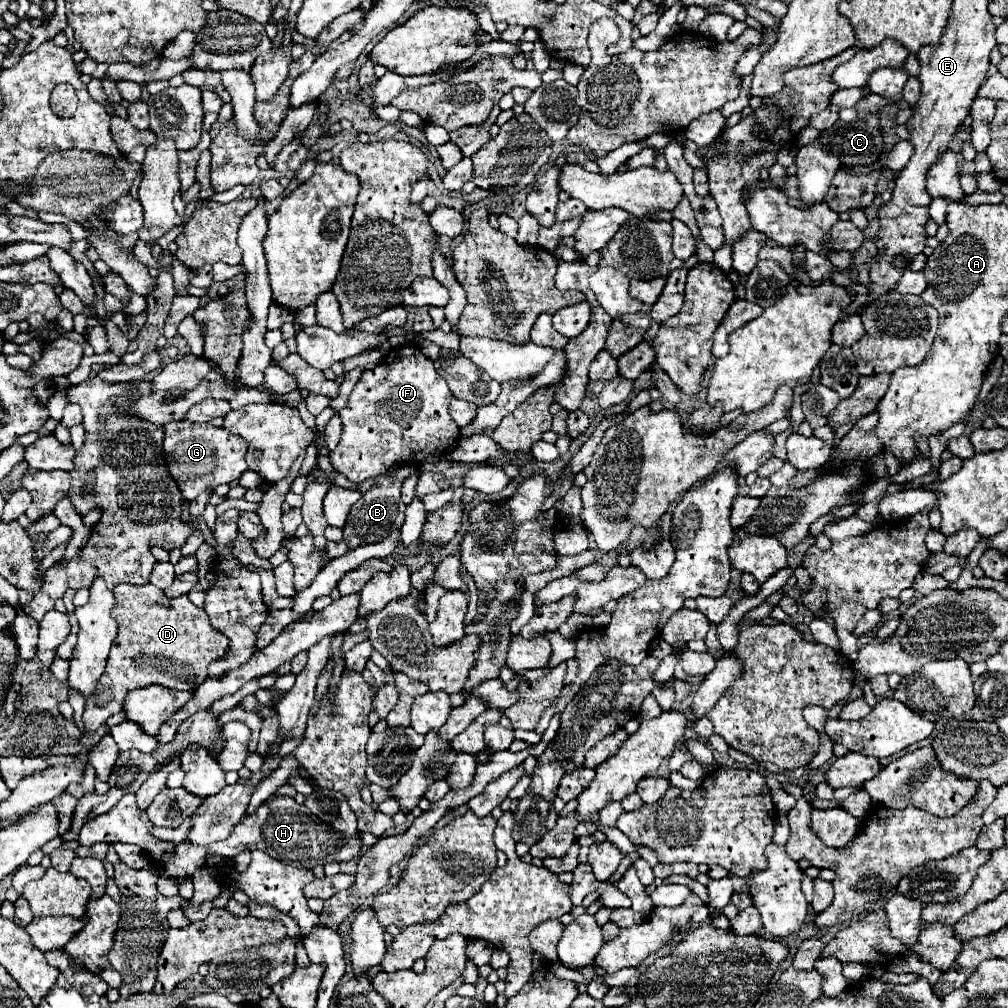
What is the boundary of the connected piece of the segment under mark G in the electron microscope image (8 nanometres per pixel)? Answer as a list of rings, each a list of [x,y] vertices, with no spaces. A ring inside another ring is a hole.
[[[180,420],[166,424],[164,434],[164,452],[168,454],[168,468],[178,480],[180,492],[186,500],[194,500],[204,490],[214,490],[220,484],[230,484],[248,470],[246,440],[226,432],[224,428]]]

